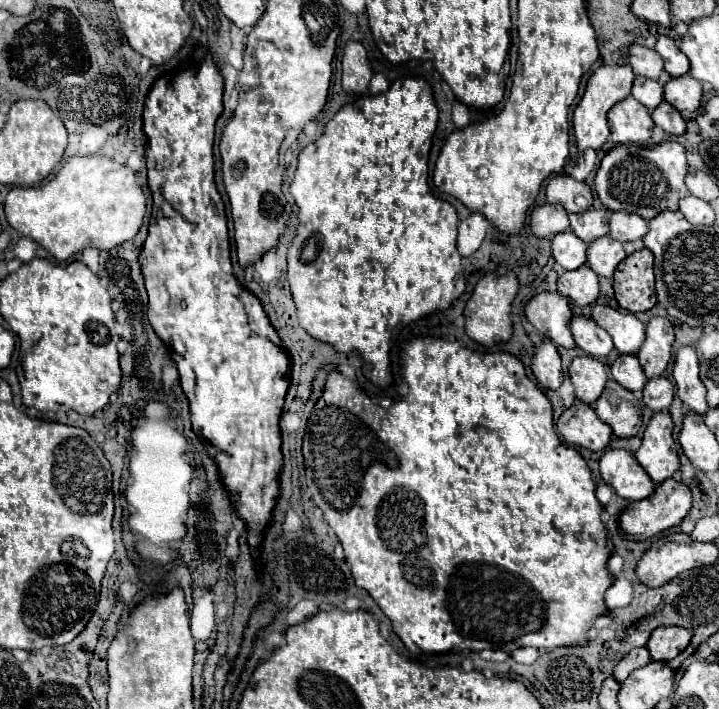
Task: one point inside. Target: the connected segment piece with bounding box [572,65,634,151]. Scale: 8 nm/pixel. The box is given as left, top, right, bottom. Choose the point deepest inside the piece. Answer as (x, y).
(608, 85)

